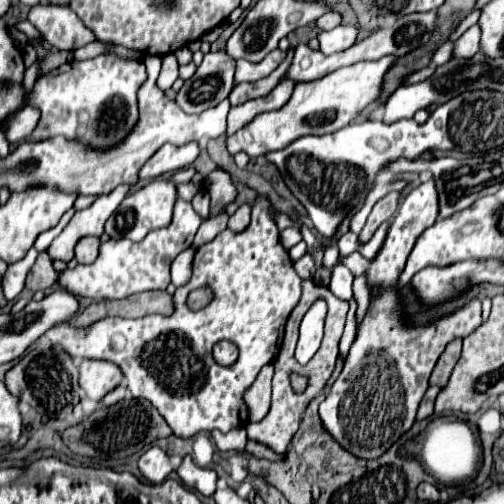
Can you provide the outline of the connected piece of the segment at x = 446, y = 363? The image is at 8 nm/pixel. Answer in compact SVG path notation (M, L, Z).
M462 340L458 342L450 342L450 346L446 346L446 352L442 354L442 358L438 360L436 368L434 368L434 374L430 376L430 386L438 386L438 388L444 388L450 380L450 374L460 358L460 350L462 350Z

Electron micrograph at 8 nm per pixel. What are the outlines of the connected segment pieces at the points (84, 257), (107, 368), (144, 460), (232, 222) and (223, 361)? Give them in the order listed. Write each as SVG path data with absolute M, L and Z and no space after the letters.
M82 238L82 242L78 242L76 246L78 264L92 264L94 258L98 258L98 246L100 246L98 238Z
M84 360L80 366L80 388L84 394L100 402L108 392L118 388L122 384L122 372L112 366L112 362L94 362Z
M150 448L146 450L140 460L138 460L138 468L142 472L142 476L150 482L150 484L160 484L166 480L166 476L172 472L168 456L164 450L160 448Z
M242 204L228 220L228 228L232 232L242 232L250 222L250 204Z
M228 340L218 342L214 346L214 360L220 366L232 366L238 360L238 348L232 342L228 342Z

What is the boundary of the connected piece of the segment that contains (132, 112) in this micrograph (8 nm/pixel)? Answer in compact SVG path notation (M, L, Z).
M98 56L82 62L72 60L38 80L28 104L40 108L40 120L46 120L46 138L62 134L96 148L106 148L120 142L138 120L136 92L146 78L148 74L140 60L128 62L116 56Z

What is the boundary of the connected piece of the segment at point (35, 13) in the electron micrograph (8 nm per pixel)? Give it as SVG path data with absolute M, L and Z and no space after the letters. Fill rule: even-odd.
M38 4L28 12L28 20L50 46L60 50L76 50L96 40L94 32L80 22L70 6Z

